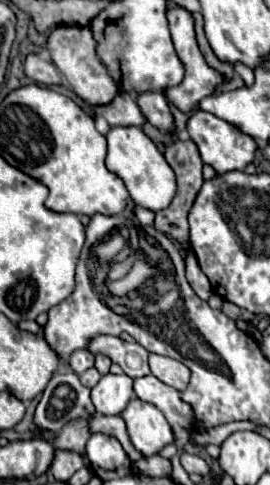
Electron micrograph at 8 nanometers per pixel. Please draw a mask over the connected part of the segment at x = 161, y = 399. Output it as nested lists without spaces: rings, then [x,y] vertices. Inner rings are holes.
[[[151,374],[143,376],[143,378],[137,378],[133,388],[135,388],[135,396],[139,400],[149,402],[163,412],[169,426],[173,428],[175,444],[179,448],[183,448],[189,442],[193,422],[195,422],[191,406],[181,400],[181,394],[175,388],[163,384],[161,380],[157,380]]]

